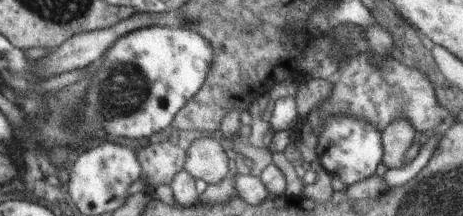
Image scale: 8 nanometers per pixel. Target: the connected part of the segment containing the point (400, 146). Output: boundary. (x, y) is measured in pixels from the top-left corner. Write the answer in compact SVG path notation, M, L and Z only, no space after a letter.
M395 120L380 132L381 162L385 168L400 167L406 150L413 144L415 130L407 120Z

